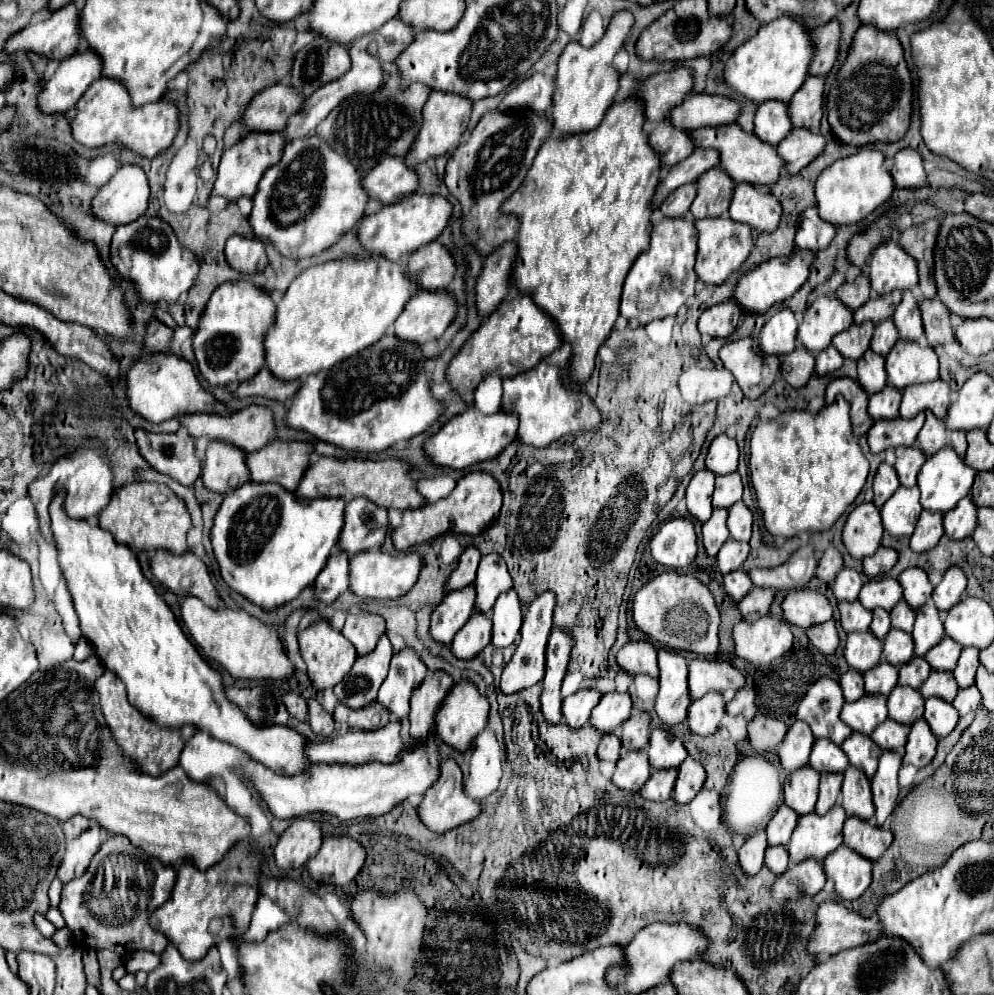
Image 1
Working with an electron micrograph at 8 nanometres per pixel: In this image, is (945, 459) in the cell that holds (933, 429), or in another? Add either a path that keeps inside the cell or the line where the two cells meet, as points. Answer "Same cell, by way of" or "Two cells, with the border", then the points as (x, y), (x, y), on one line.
Two cells, with the border (926, 458), (932, 457), (944, 448), (953, 448), (959, 457), (964, 458)

